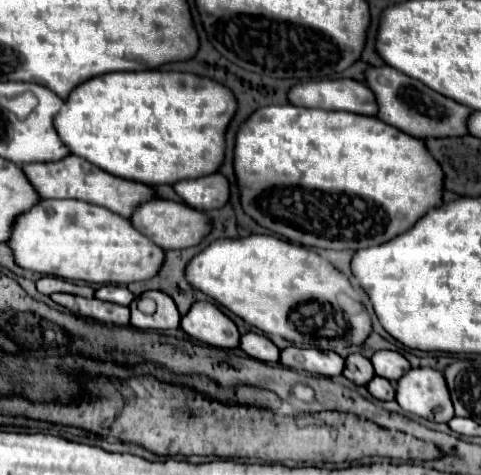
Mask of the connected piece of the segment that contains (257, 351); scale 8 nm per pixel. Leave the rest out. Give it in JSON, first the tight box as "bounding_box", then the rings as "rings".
{"bounding_box":[239,332,279,362],"rings":[[[255,332],[243,334],[239,348],[245,354],[249,354],[251,358],[257,358],[261,362],[277,362],[279,360],[279,348],[269,338],[255,334]]]}

